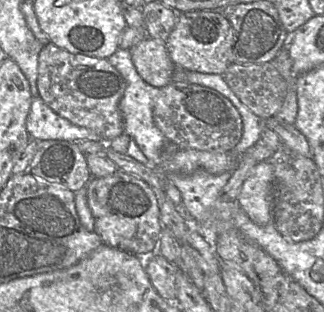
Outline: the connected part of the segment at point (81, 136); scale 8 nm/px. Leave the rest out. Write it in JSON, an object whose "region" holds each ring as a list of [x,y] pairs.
{"region":[[[40,96],[33,97],[26,127],[31,138],[41,140],[94,140],[99,137],[93,131],[73,124],[54,112]]]}

